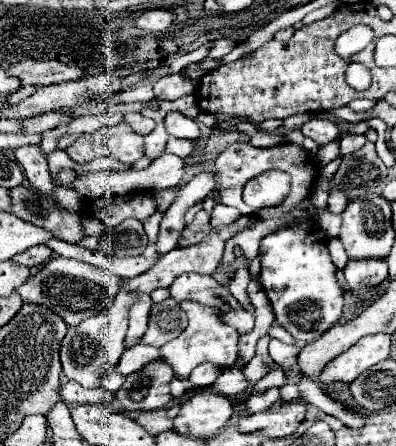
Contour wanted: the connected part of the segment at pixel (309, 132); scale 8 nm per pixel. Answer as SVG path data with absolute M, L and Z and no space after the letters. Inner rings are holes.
M312 118L310 122L306 122L306 124L300 126L300 132L306 138L312 138L314 142L318 142L320 146L328 144L328 142L334 142L340 136L336 124L330 122L330 120L326 120L326 118Z

